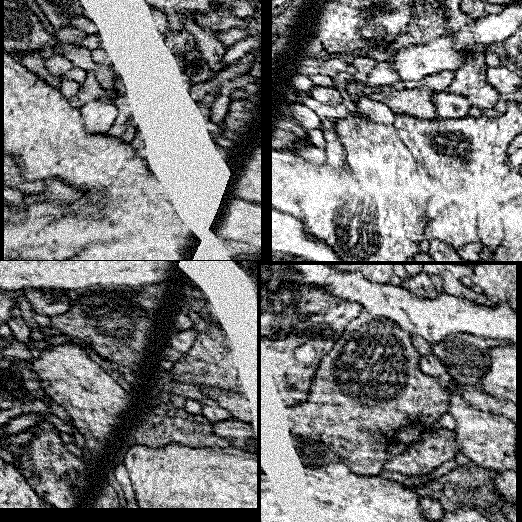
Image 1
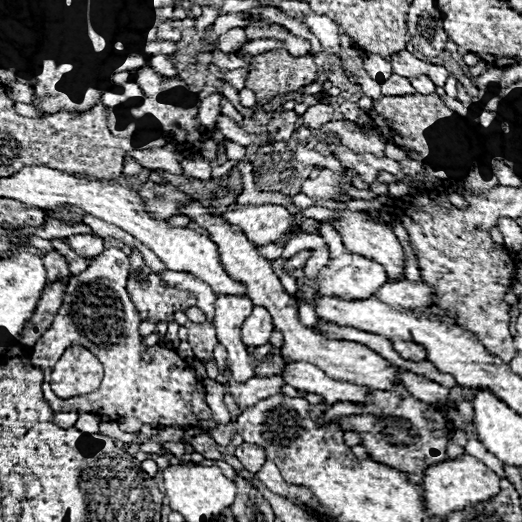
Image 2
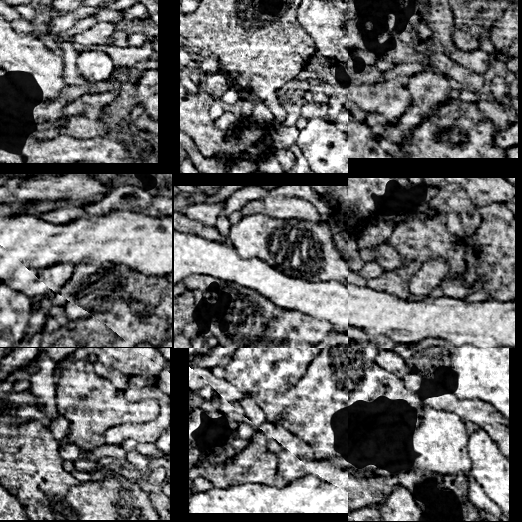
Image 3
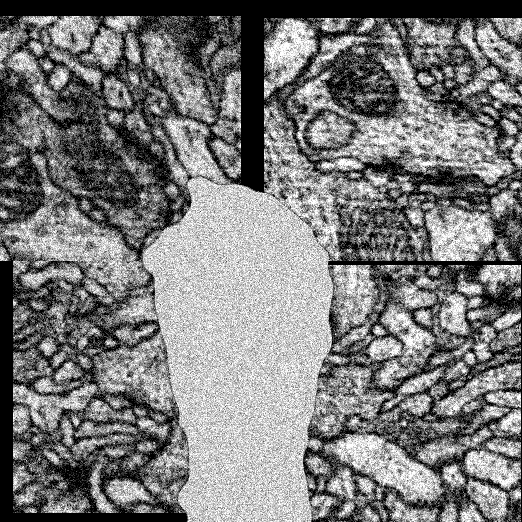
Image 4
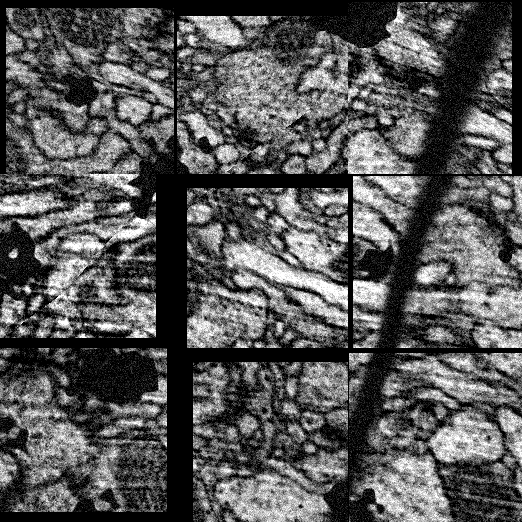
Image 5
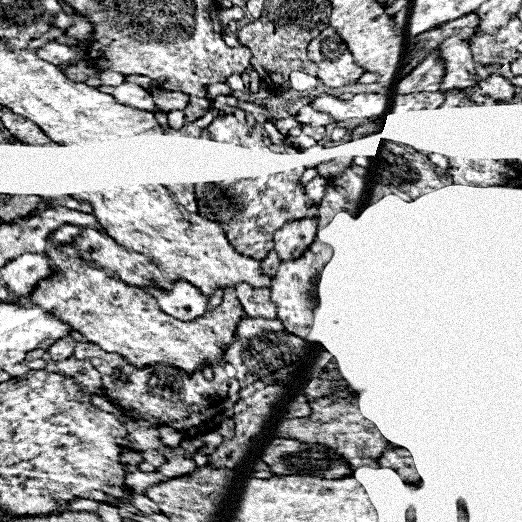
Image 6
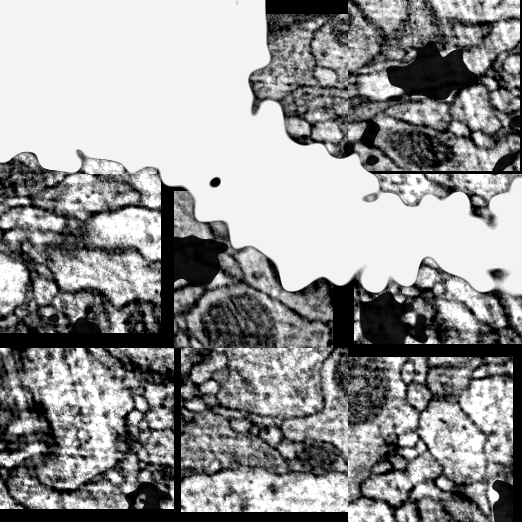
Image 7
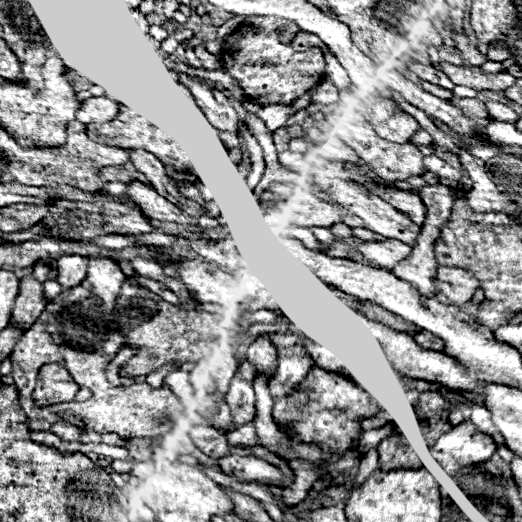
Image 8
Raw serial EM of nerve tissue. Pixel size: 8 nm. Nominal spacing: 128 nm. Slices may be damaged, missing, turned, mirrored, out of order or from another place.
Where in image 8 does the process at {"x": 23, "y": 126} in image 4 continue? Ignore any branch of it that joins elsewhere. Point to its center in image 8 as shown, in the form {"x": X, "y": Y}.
{"x": 425, "y": 426}

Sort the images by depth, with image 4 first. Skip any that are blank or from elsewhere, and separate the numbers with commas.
4, 2, 8, 5, 3, 1, 7, 6

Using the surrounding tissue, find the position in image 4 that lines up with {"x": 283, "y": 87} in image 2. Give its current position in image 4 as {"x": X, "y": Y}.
{"x": 28, "y": 341}

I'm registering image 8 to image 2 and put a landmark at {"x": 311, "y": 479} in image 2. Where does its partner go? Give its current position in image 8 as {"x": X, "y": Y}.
{"x": 327, "y": 496}

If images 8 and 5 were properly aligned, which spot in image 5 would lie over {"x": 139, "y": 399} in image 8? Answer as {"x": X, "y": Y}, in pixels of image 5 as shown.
{"x": 213, "y": 381}

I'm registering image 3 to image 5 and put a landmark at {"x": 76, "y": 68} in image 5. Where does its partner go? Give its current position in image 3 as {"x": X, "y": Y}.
{"x": 47, "y": 22}

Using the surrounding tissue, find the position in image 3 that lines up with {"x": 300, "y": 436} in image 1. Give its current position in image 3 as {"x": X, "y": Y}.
{"x": 297, "y": 432}

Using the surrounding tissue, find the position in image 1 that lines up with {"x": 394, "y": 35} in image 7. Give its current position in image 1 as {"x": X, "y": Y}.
{"x": 392, "y": 15}

